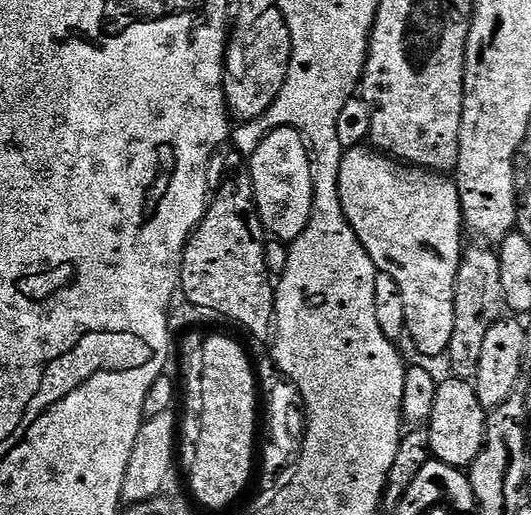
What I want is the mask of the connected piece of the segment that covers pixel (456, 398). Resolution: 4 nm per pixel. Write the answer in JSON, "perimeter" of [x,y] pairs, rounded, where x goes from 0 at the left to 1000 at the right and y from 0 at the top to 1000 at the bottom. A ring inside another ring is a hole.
{"perimeter":[[[844,732],[831,742],[817,777],[817,794],[802,823],[814,891],[849,907],[879,911],[900,887],[911,862],[915,800],[900,779],[895,750],[879,736]]]}

